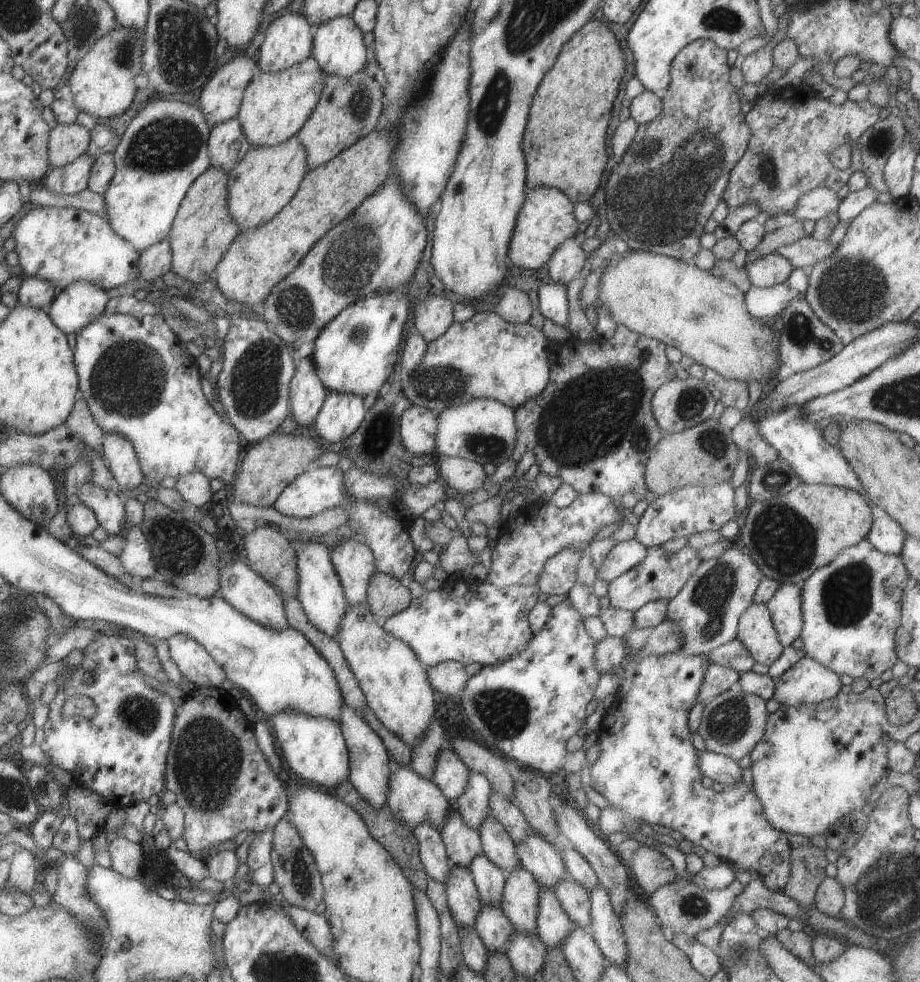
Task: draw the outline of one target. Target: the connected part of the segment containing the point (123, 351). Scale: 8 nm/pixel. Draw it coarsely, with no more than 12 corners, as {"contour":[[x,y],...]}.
{"contour":[[160,314],[75,335],[78,393],[142,476],[234,482],[240,434]]}

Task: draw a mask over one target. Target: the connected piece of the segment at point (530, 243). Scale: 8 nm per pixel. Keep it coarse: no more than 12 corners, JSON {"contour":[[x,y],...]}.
{"contour":[[526,188],[507,246],[515,266],[538,270],[578,235],[573,202]]}

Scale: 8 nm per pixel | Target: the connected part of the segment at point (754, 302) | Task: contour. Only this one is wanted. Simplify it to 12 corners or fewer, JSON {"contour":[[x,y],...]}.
{"contour":[[793,267],[789,278],[751,287],[745,310],[771,323],[795,298],[804,298],[808,270]]}

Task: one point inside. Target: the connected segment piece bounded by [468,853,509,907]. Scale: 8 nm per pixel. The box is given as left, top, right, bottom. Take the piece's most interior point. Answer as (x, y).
(489, 880)

